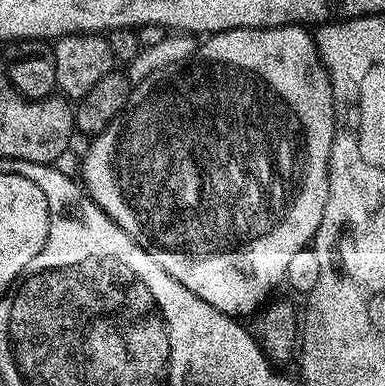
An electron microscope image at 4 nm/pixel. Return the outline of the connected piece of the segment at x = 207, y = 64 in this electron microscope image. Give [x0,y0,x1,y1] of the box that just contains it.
[81,25,335,319]

